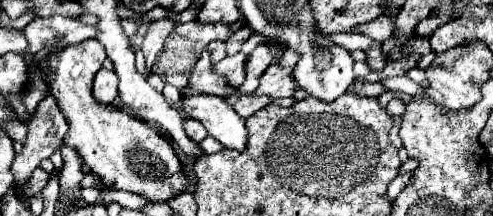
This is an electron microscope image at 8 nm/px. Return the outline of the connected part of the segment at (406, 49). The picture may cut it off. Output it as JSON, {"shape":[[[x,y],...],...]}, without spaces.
{"shape":[[[413,37],[408,40],[409,42],[404,45],[401,52],[404,53],[418,53],[421,55],[427,55],[432,52],[430,43],[428,39],[420,38],[420,37]]]}

